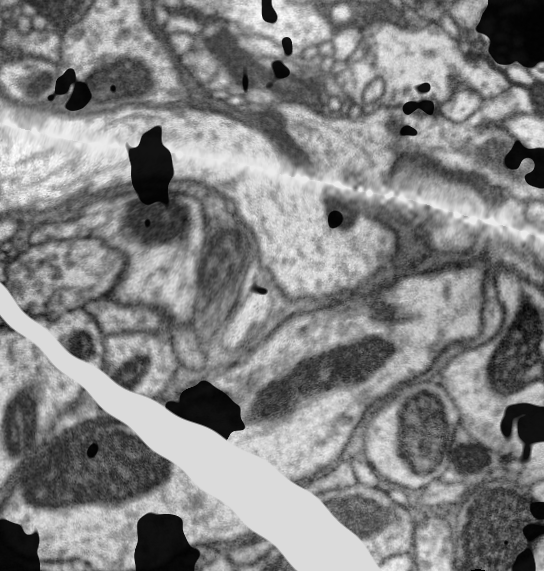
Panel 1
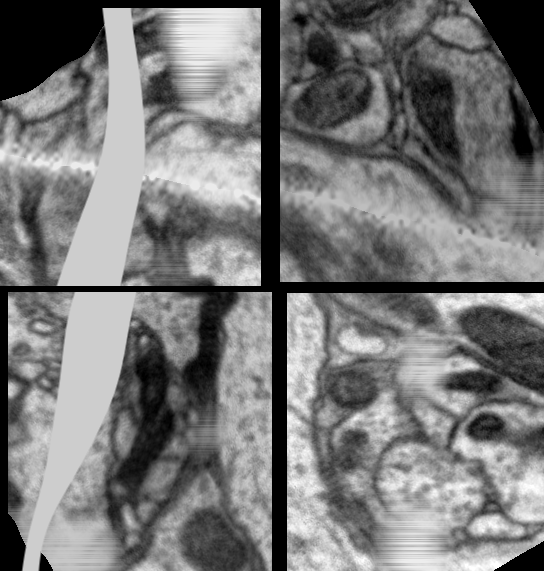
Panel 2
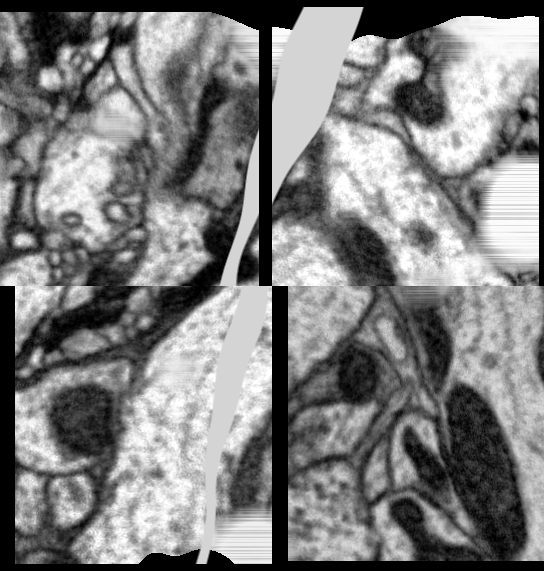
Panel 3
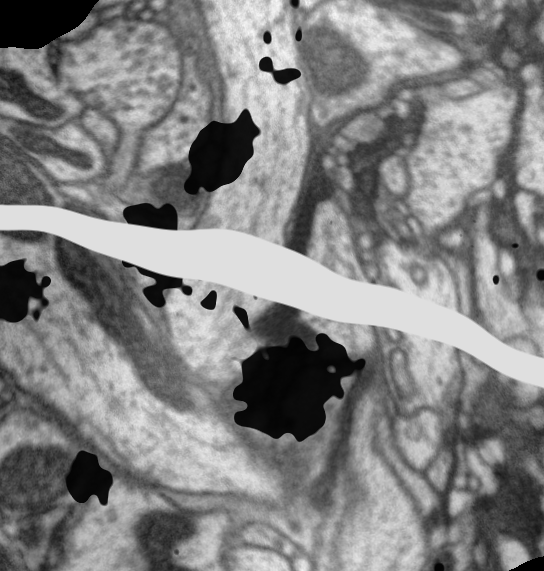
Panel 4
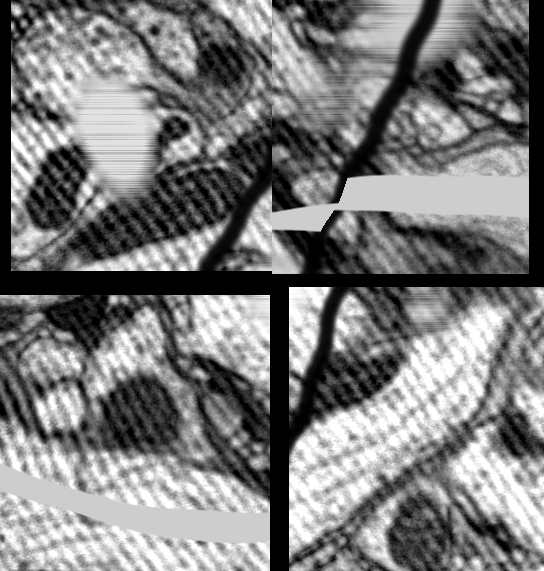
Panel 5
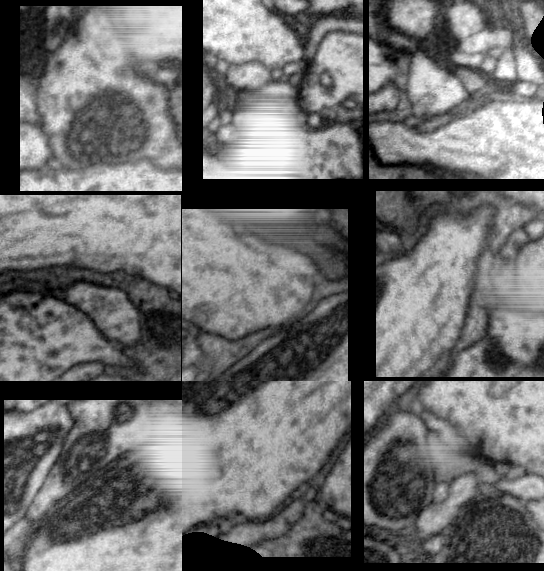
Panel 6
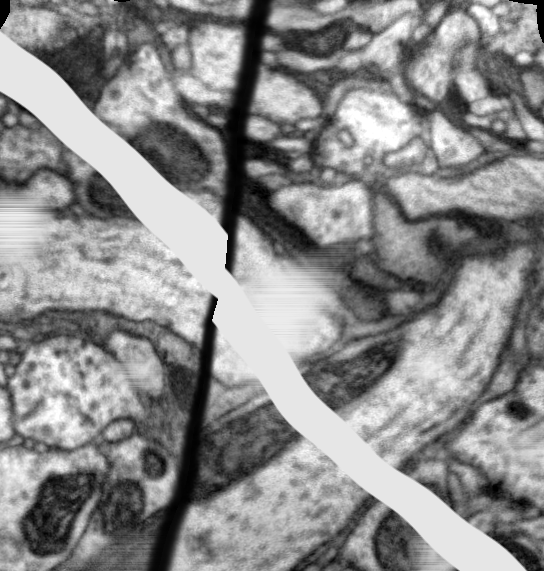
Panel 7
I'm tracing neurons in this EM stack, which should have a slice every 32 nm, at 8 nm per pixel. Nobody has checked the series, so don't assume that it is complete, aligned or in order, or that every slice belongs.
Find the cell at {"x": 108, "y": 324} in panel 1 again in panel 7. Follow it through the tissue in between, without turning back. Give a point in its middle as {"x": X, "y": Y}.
{"x": 119, "y": 429}

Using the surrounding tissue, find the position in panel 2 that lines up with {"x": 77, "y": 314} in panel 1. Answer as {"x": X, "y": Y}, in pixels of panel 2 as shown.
{"x": 456, "y": 449}

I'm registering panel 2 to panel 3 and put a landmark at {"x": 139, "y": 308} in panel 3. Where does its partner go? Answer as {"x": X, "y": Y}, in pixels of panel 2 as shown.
{"x": 179, "y": 404}

